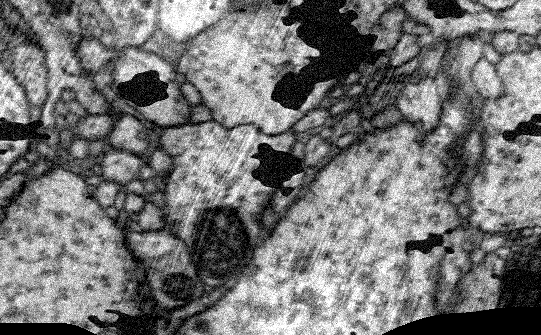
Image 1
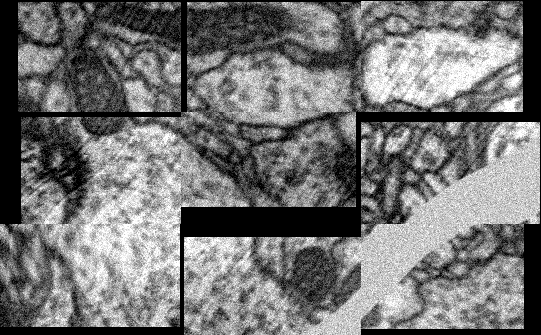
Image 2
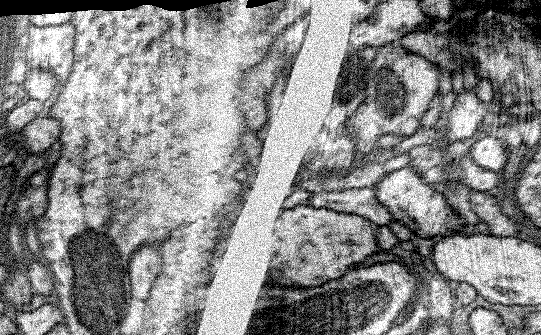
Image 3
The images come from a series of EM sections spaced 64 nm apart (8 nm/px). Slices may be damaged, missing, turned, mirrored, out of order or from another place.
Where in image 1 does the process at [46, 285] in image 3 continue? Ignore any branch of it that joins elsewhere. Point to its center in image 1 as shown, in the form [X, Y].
[483, 78]

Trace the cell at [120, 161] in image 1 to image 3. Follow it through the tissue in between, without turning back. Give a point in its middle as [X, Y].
[464, 121]

